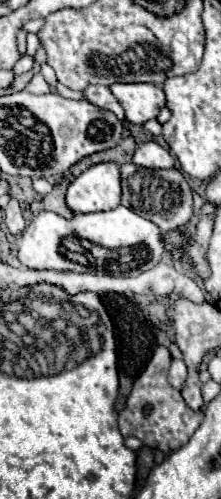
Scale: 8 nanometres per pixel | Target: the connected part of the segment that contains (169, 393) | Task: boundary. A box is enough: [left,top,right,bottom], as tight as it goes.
[118,347,204,451]

